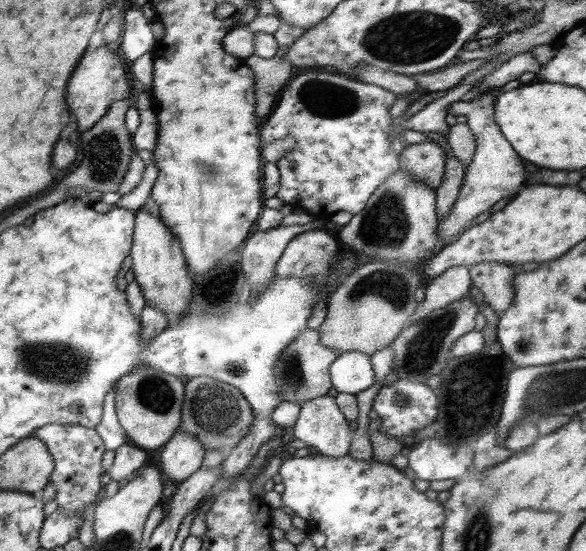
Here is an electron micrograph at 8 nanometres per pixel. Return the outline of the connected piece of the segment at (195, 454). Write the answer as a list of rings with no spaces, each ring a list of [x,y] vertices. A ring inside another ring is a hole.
[[[177,431],[163,445],[160,458],[160,471],[168,477],[169,483],[180,484],[201,467],[204,453],[203,444],[194,435],[186,431]]]

